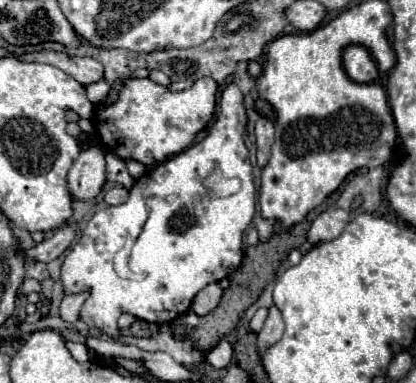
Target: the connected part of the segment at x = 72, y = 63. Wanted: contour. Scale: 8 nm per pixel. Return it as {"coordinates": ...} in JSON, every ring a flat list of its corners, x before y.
{"coordinates":[[27,53,19,59,49,63,53,67,59,67,61,71,71,75,75,81,79,81,83,87,103,79,103,65,91,57,69,57,65,53]]}

